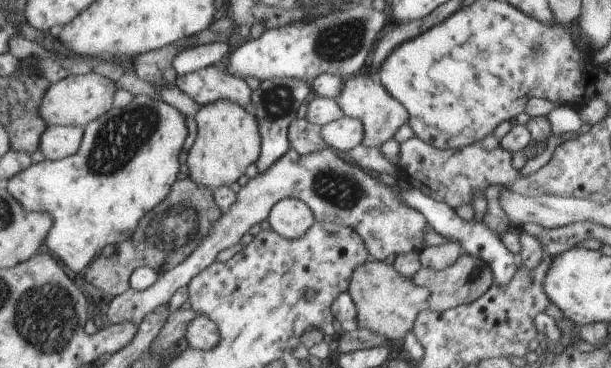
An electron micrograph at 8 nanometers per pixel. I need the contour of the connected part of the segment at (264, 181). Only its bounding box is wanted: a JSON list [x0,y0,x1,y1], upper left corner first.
[106,147,427,325]

